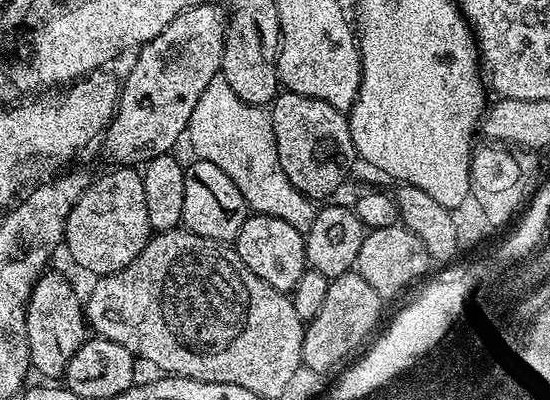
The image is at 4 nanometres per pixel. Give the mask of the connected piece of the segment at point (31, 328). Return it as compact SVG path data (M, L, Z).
M55 271L43 272L38 282L34 284L34 290L30 296L30 302L26 308L26 326L28 327L28 351L30 352L30 363L35 374L39 373L42 379L58 379L63 376L76 351L88 339L88 322L84 312L84 301L76 297L72 291L72 284L64 275Z

